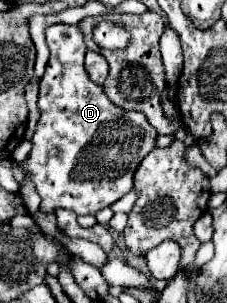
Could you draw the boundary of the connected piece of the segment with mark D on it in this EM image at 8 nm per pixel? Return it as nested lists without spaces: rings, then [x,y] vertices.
[[[54,24],[45,29],[47,45],[51,49],[51,57],[45,69],[45,75],[41,79],[39,89],[39,113],[41,119],[37,123],[37,131],[31,139],[33,149],[25,165],[19,165],[25,173],[33,173],[33,183],[37,191],[41,193],[41,211],[53,213],[55,209],[71,209],[77,215],[95,215],[103,207],[109,207],[111,203],[119,201],[123,195],[127,195],[133,189],[133,173],[139,167],[139,163],[155,149],[157,131],[145,115],[137,111],[125,111],[109,101],[109,97],[103,93],[103,87],[95,85],[85,67],[83,57],[87,53],[87,47],[83,43],[83,35],[73,25]]]

